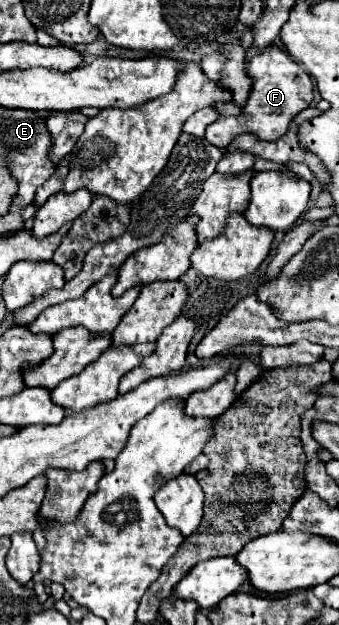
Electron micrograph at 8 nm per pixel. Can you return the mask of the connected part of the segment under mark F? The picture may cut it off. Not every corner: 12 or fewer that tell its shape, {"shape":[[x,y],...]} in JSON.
{"shape":[[275,45],[251,59],[245,111],[207,127],[277,141],[313,101],[311,77]]}

